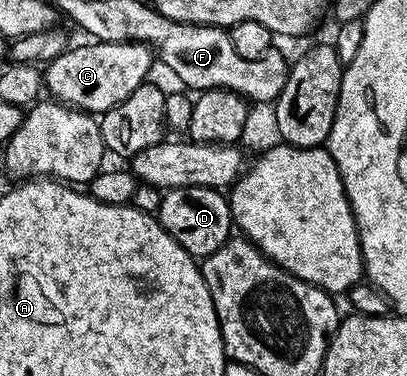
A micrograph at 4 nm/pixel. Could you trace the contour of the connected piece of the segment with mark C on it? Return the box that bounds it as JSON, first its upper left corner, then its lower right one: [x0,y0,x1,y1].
[46,41,154,113]

